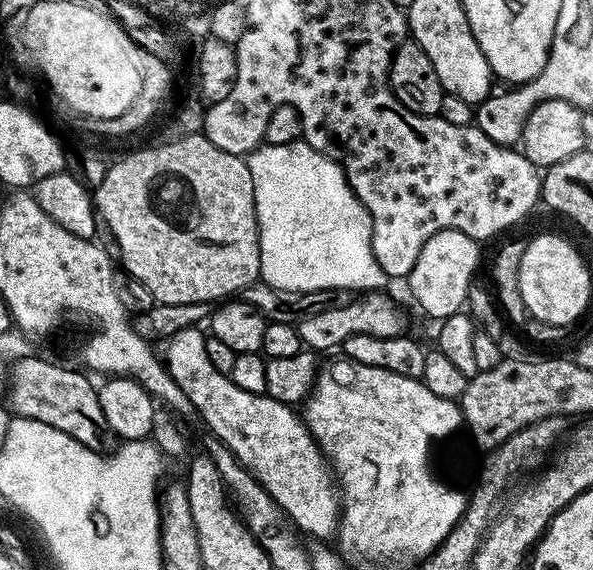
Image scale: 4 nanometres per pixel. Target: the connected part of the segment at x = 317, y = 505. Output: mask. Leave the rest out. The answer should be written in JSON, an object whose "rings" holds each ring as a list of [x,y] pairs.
{"rings":[[[198,326],[183,328],[166,340],[163,364],[171,379],[180,386],[181,391],[193,405],[196,416],[202,421],[210,434],[217,436],[226,447],[233,452],[239,462],[262,484],[272,499],[280,505],[298,529],[312,533],[312,538],[325,541],[336,534],[338,520],[341,516],[341,501],[333,484],[323,452],[311,436],[306,423],[288,404],[276,401],[269,395],[245,393],[243,389],[233,384],[230,376],[213,368],[213,363],[205,350],[208,338],[199,331]]]}

